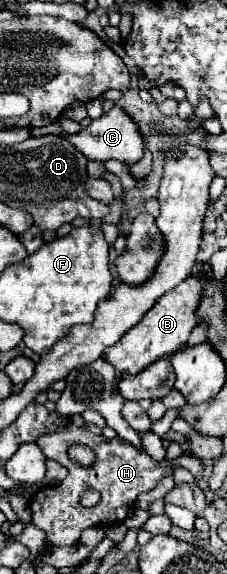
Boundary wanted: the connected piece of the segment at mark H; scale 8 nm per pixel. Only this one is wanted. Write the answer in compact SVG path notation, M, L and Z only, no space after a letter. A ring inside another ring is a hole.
M70 427L68 431L58 431L56 435L44 435L44 439L38 439L36 443L46 457L56 459L58 463L62 463L68 469L68 475L62 483L38 489L30 501L32 523L46 531L48 545L76 545L80 539L80 533L86 527L92 527L92 525L102 527L102 525L110 525L114 521L116 523L124 521L128 511L134 507L136 497L144 491L154 489L154 485L160 481L160 477L164 477L168 473L168 469L174 471L176 467L186 467L188 471L192 471L192 475L198 475L204 469L202 461L190 453L180 455L174 463L170 463L166 459L162 463L158 463L158 461L152 461L152 457L148 453L140 453L134 445L124 443L124 439L120 439L120 437L108 441L102 435L94 435L92 431L88 431L84 427ZM72 443L88 445L96 453L96 465L92 469L82 469L68 459L68 445L72 445ZM88 489L96 489L102 493L102 501L92 509L86 509L80 505L80 495Z

